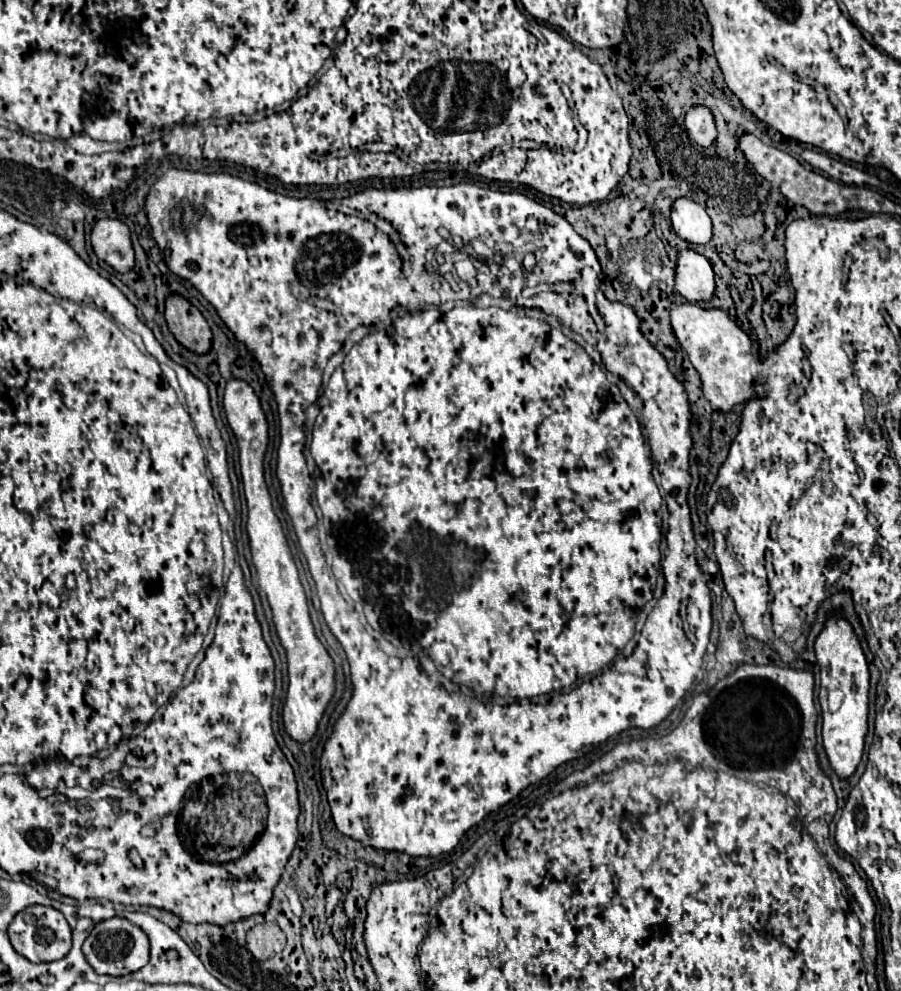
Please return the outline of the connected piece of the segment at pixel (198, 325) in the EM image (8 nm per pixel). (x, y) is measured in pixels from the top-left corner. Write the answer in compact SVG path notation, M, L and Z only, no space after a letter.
M172 295L166 301L166 323L170 333L176 337L176 341L186 347L188 351L194 351L198 355L204 355L212 347L212 331L202 317L202 313L192 307L184 297Z

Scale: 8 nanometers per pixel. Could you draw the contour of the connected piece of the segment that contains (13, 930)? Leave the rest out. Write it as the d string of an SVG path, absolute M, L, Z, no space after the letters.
M30 905L24 911L20 911L14 921L10 923L10 941L12 947L26 957L32 963L46 963L46 961L58 961L62 959L70 947L72 947L72 929L64 915L56 911L54 907L44 907L44 905Z

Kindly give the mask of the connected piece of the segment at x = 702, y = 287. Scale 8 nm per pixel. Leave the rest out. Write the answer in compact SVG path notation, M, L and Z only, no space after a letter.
M682 249L676 263L674 287L682 297L686 297L692 303L710 301L716 291L710 261L692 249Z

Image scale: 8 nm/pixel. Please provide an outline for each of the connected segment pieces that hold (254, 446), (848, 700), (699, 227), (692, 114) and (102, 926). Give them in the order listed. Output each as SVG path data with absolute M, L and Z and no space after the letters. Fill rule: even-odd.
M230 379L224 391L224 411L240 447L242 483L244 483L244 493L248 503L246 531L250 537L252 563L256 567L258 585L266 593L268 603L272 607L272 621L288 657L290 683L288 683L288 693L284 703L284 715L282 715L284 727L292 739L304 743L314 737L318 723L326 711L326 705L334 695L334 663L328 651L324 649L324 645L314 635L306 595L298 579L298 569L294 565L286 537L282 533L282 525L272 509L270 493L264 483L262 461L268 447L268 423L264 419L260 399L256 397L256 393L248 383Z
M836 613L832 619L826 621L822 633L818 635L816 643L816 659L820 667L820 705L822 705L822 741L824 751L830 761L830 767L836 771L840 779L848 779L862 761L864 753L864 737L868 733L868 665L864 651L850 627L850 623ZM832 689L840 689L844 699L836 713L828 711L826 693Z
M680 197L672 205L672 227L680 239L690 245L706 245L712 239L712 221L704 207Z
M694 105L684 119L684 125L690 133L690 137L700 145L700 147L710 147L718 139L716 131L716 121L712 111L706 105Z
M112 917L104 919L86 937L82 951L86 955L86 961L94 967L100 975L130 975L138 969L142 969L150 959L150 941L148 935L134 923L130 923L124 917Z

